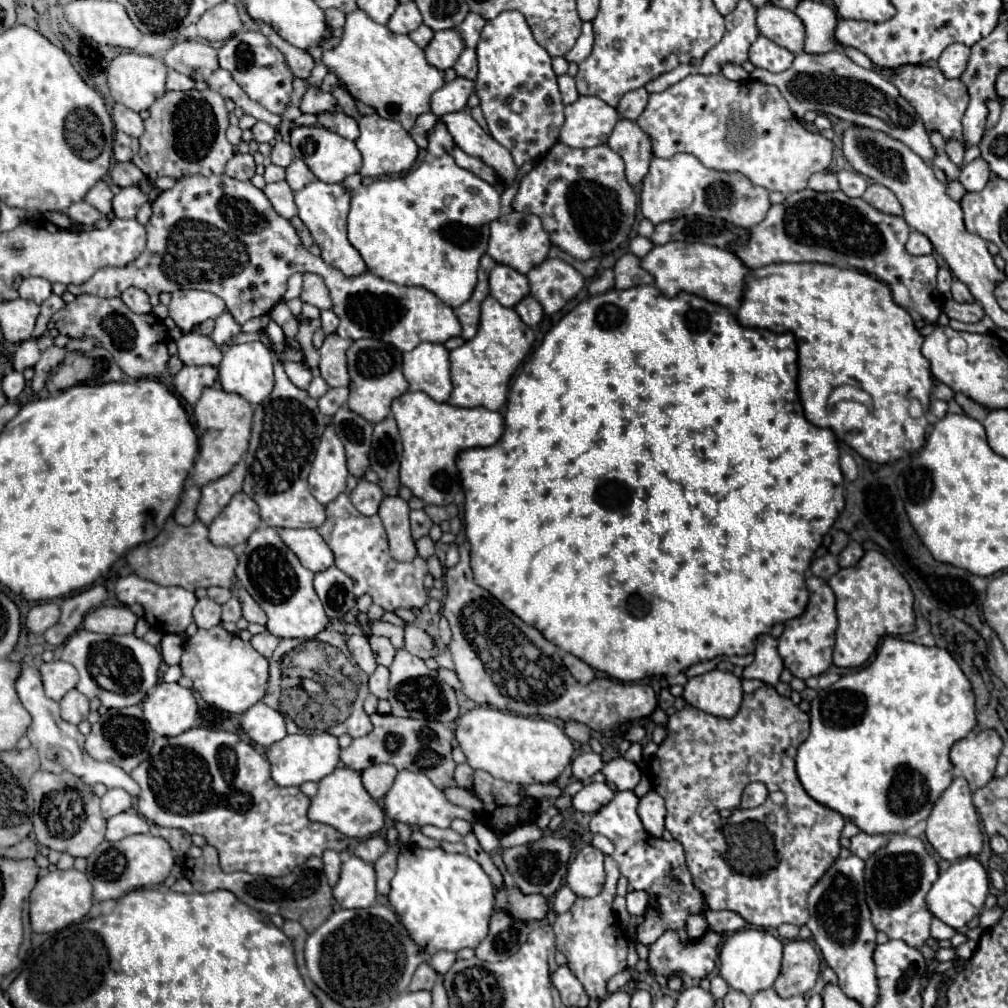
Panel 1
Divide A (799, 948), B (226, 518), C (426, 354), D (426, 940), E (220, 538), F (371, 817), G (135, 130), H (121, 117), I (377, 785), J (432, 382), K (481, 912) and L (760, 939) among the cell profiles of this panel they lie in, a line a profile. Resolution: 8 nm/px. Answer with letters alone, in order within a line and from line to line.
A
B E
C J
D K
F
G H
I
L

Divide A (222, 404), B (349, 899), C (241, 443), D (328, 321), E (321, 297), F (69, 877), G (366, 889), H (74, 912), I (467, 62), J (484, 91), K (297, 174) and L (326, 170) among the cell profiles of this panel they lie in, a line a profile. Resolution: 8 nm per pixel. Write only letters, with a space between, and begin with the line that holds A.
A C
B G
D
E
F H
I
J
K
L

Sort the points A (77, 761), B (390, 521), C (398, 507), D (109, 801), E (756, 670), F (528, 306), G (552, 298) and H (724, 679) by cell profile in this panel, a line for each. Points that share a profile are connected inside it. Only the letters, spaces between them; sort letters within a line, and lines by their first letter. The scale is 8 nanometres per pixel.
A
B C
D
E
F
G
H

